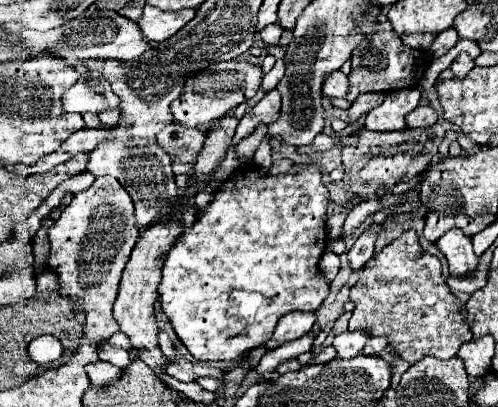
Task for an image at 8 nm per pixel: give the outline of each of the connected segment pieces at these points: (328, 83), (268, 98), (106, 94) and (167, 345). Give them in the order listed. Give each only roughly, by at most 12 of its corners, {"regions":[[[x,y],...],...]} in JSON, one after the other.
{"regions":[[[336,70],[326,76],[322,92],[346,98],[348,78]],[[280,92],[264,98],[244,114],[234,144],[248,136],[260,122],[278,120]],[[86,72],[64,92],[66,112],[120,110],[98,72]],[[165,332],[158,333],[159,346],[170,360],[176,360],[176,354],[169,336]]]}

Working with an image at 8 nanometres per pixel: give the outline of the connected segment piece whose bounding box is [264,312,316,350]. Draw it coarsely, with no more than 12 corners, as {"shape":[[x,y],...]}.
{"shape":[[314,312],[282,316],[268,350],[308,334],[316,322]]}

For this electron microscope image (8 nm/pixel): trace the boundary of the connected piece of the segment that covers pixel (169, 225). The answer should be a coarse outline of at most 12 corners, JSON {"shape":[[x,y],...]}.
{"shape":[[180,214],[140,236],[122,272],[114,318],[140,360],[164,366],[154,304],[160,262]]}

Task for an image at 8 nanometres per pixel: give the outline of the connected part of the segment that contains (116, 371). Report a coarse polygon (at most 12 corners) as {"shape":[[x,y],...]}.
{"shape":[[102,362],[88,364],[86,372],[94,386],[108,386],[122,370]]}

